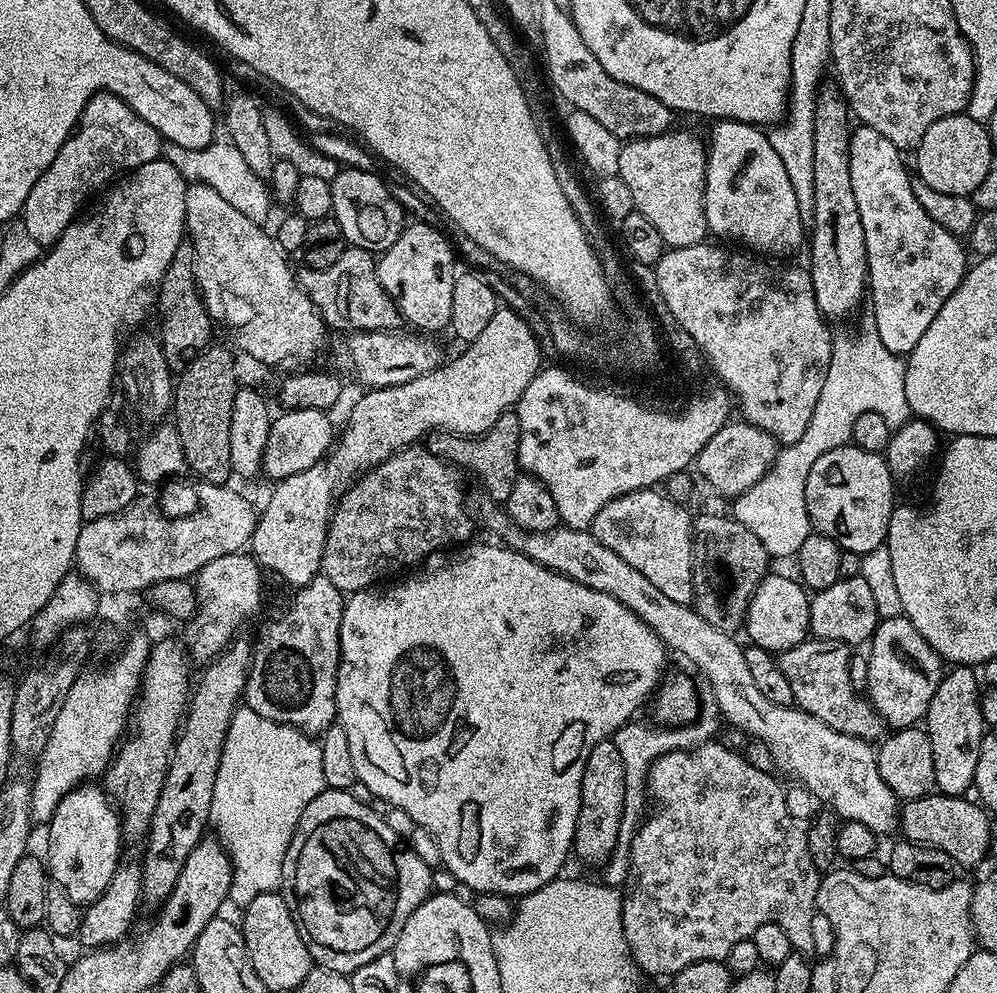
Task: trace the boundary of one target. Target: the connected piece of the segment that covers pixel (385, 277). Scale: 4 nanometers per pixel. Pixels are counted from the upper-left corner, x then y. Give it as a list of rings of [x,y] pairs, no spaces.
[[[409,223],[405,227],[404,233],[390,246],[388,251],[379,257],[376,273],[380,276],[380,281],[384,283],[384,289],[392,296],[396,302],[396,307],[400,310],[400,315],[405,321],[408,320],[416,328],[421,328],[424,332],[440,332],[449,327],[452,323],[450,318],[450,305],[454,299],[454,278],[458,271],[456,260],[452,257],[452,248],[448,245],[448,240],[436,228],[431,228],[428,224]]]

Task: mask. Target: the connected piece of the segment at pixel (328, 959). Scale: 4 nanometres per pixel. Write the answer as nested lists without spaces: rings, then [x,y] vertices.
[[[325,790],[318,793],[314,802],[310,802],[310,806],[302,810],[302,818],[296,823],[296,829],[292,835],[292,841],[288,843],[282,866],[282,895],[289,910],[292,911],[296,925],[300,928],[302,942],[306,942],[306,950],[319,967],[341,974],[351,974],[354,970],[358,970],[358,966],[366,966],[366,962],[374,962],[374,958],[378,958],[383,952],[392,952],[396,947],[397,938],[402,934],[402,926],[406,926],[410,914],[414,914],[414,910],[418,910],[420,903],[428,899],[433,891],[433,869],[428,868],[427,862],[418,853],[411,852],[396,837],[395,830],[374,809],[367,808],[358,797],[352,795],[351,791]]]

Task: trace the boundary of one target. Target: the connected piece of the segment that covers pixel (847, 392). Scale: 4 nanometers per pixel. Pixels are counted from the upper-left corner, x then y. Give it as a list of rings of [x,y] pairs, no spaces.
[[[875,330],[862,333],[853,344],[840,339],[833,343],[822,394],[818,394],[818,406],[814,406],[814,414],[810,414],[806,434],[802,434],[798,442],[781,447],[761,480],[734,500],[734,518],[760,539],[769,557],[795,557],[802,542],[806,542],[810,535],[806,510],[806,478],[810,466],[814,466],[822,454],[851,441],[854,418],[858,418],[858,414],[882,414],[893,430],[908,423],[910,409],[906,402],[905,367],[905,361],[897,353],[886,350]]]

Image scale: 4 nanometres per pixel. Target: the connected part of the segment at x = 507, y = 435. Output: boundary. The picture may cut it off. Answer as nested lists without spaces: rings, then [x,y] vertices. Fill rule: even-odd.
[[[509,410],[501,414],[498,422],[490,426],[481,436],[441,435],[441,440],[431,441],[433,452],[439,454],[447,463],[457,469],[465,468],[480,479],[482,487],[488,491],[487,499],[492,502],[503,502],[510,498],[510,490],[514,490],[516,477],[522,469],[518,458],[518,442],[520,441],[520,420],[515,411]]]

